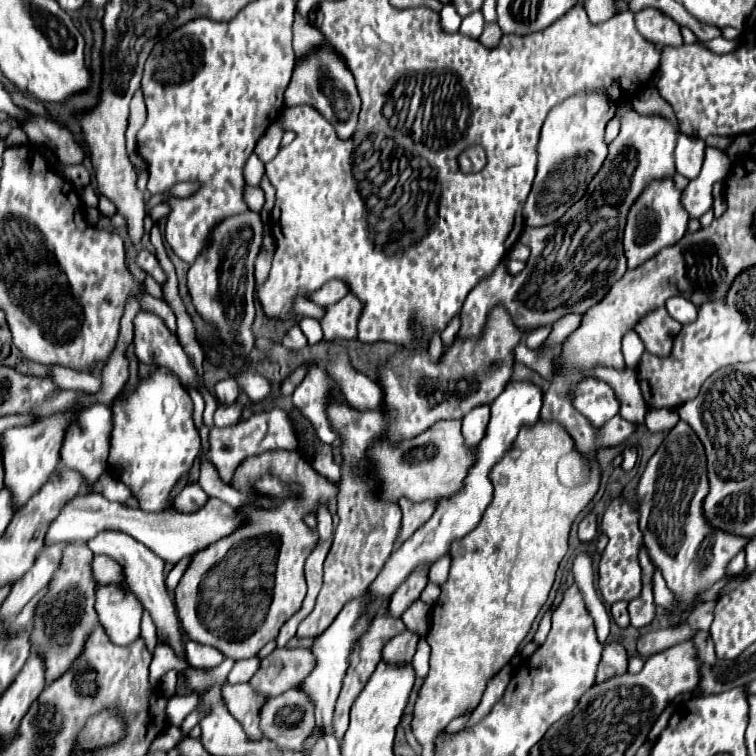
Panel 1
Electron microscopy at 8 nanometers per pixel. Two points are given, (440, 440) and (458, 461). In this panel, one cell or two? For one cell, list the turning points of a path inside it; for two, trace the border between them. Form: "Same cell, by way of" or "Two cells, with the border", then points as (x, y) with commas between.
Same cell, by way of (448, 451)

